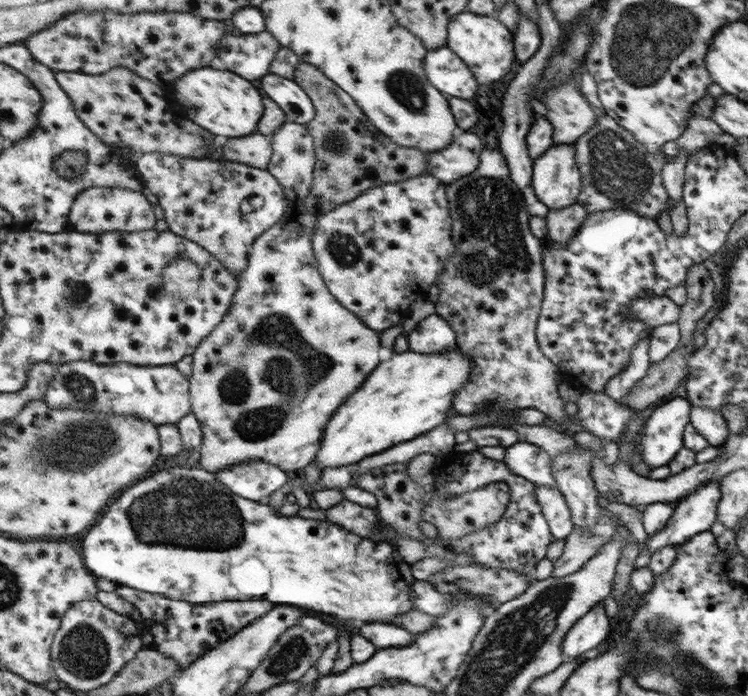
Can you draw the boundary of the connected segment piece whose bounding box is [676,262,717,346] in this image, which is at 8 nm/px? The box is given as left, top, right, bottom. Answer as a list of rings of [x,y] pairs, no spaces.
[[[703,262],[691,266],[686,277],[684,285],[687,301],[679,305],[680,314],[676,323],[682,336],[679,346],[691,343],[696,323],[714,306],[714,294],[717,290],[713,276],[704,267]]]

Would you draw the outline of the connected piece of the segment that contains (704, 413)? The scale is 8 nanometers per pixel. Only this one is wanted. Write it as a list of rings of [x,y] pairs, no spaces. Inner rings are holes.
[[[705,406],[692,407],[690,423],[712,446],[724,444],[730,436],[728,424],[722,414]]]

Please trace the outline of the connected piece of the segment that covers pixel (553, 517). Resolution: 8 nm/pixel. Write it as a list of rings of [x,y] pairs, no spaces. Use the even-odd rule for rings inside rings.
[[[546,486],[536,487],[536,499],[541,506],[541,513],[551,525],[552,536],[558,540],[565,539],[574,528],[566,499],[559,490],[546,488]]]

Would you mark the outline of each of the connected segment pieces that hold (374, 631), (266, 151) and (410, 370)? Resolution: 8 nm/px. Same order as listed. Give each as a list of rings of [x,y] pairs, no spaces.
[[[364,623],[359,629],[360,635],[372,641],[378,650],[408,646],[417,637],[408,630],[391,624]]]
[[[256,132],[248,136],[227,138],[223,152],[228,161],[268,169],[274,152],[274,142],[269,136]]]
[[[459,347],[443,355],[419,354],[411,350],[387,354],[385,362],[376,367],[372,376],[368,376],[368,384],[364,384],[364,388],[360,388],[360,392],[356,392],[356,396],[352,396],[352,400],[348,400],[348,404],[344,404],[336,416],[332,416],[332,424],[328,424],[328,436],[323,436],[324,448],[319,450],[320,460],[316,462],[322,468],[343,467],[426,435],[448,418],[448,412],[452,410],[452,398],[466,387],[471,373],[472,360]]]

